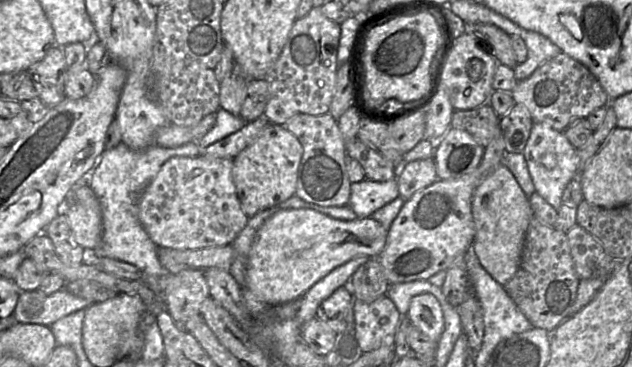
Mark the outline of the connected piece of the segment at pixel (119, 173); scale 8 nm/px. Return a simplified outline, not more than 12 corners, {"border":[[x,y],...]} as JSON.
{"border":[[197,143],[104,150],[86,182],[99,199],[102,237],[88,257],[136,266],[164,299],[158,246],[138,199],[174,157]]}

